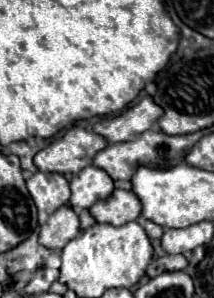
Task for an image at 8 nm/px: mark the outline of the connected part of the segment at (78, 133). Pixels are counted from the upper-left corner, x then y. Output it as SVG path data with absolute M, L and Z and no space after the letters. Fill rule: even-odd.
M72 127L66 131L66 135L54 143L50 143L46 149L42 149L34 163L40 171L50 173L78 173L84 167L92 165L92 159L98 151L102 151L108 145L108 141L84 127Z

